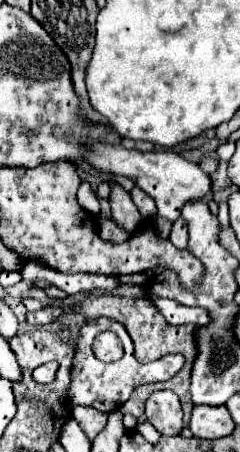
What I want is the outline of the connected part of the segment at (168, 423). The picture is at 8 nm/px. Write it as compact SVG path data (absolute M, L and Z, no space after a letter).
M170 390L154 392L146 402L146 420L164 436L178 436L182 430L182 408Z

